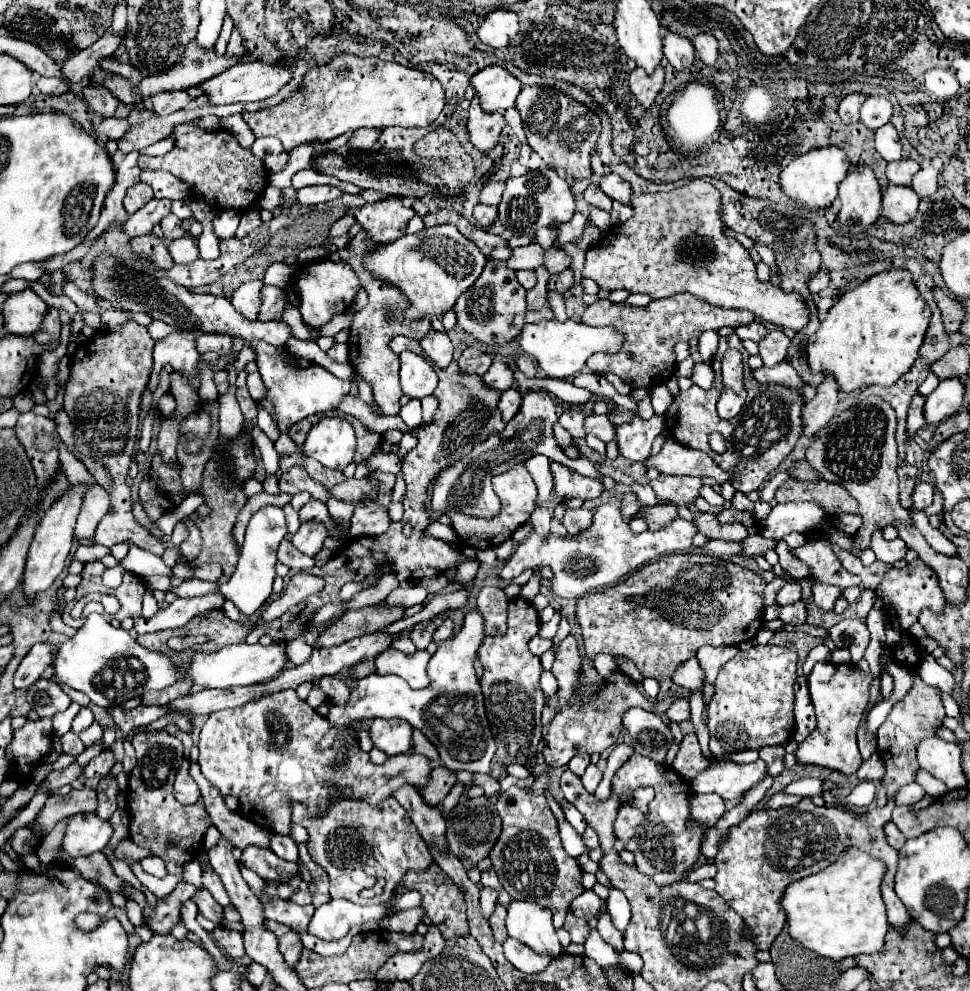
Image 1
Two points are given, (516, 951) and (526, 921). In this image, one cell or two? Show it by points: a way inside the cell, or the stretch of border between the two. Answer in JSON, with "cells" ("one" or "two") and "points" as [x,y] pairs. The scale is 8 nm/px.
{"cells":"two","points":[[509,937],[518,939],[520,942],[527,944],[530,948],[532,948],[532,950],[535,950],[536,952],[550,953],[553,956],[553,959]]}

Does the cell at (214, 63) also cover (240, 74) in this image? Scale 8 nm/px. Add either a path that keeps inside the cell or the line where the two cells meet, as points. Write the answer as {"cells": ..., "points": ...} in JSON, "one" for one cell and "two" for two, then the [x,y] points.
{"cells":"two","points":[[199,87],[206,80],[219,76],[225,69],[252,60]]}

